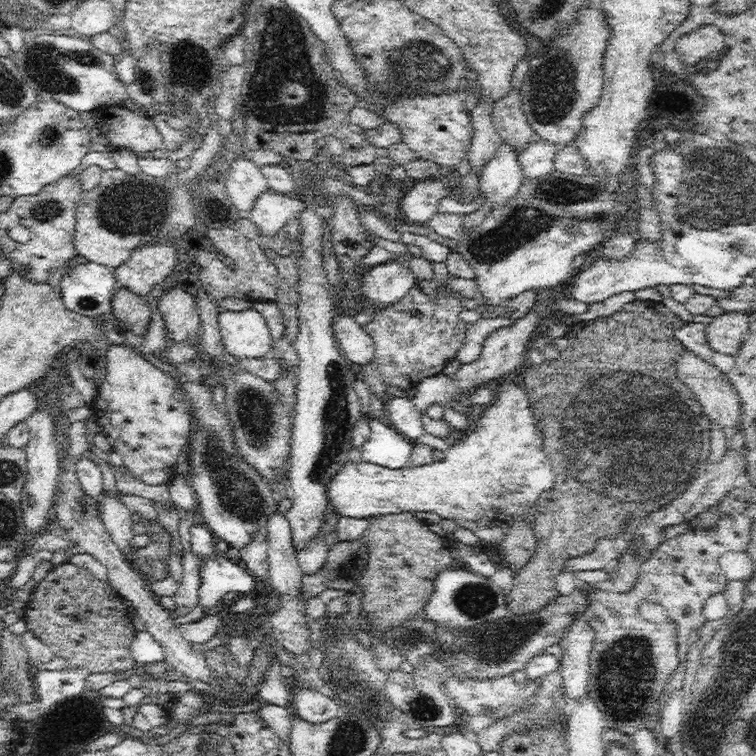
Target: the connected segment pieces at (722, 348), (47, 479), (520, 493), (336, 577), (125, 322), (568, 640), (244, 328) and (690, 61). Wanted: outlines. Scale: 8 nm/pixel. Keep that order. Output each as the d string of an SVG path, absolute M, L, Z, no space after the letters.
M746 312L724 313L705 326L710 347L718 353L734 356L748 337L750 320Z
M36 409L26 420L29 428L29 442L23 449L26 452L28 480L24 484L24 496L20 498L20 507L24 511L24 525L33 537L42 534L51 518L53 498L57 493L57 480L61 471L62 449L54 437L54 420L47 411Z
M510 381L510 384L502 383L500 385L494 385L494 388L495 398L493 404L484 411L483 415L472 427L466 430L466 436L464 436L464 438L455 441L453 445L450 445L450 447L445 450L446 458L439 463L429 463L419 466L411 465L408 468L392 469L370 462L357 461L356 457L351 458L350 462L344 464L344 466L330 478L330 482L326 484L326 497L328 497L330 509L336 511L340 517L346 516L350 518L378 517L410 511L414 513L418 511L433 512L443 519L455 520L458 523L458 527L468 528L468 530L471 530L478 536L480 540L479 543L482 544L500 544L507 535L510 522L513 522L516 518L525 518L525 520L533 522L532 518L534 517L534 512L532 506L537 504L537 500L540 498L540 492L546 492L546 490L550 490L550 488L554 486L555 474L552 470L551 461L543 454L542 433L540 433L536 425L534 425L534 415L525 388L518 386L514 381Z
M360 539L338 541L330 547L327 558L318 572L304 575L302 579L302 595L308 600L327 589L353 592L356 580L362 570L367 568L370 551Z
M126 287L115 288L113 302L111 303L112 314L111 320L113 327L124 334L124 332L131 332L133 335L143 337L150 326L151 307L145 304L144 298L133 293L132 290Z
M582 619L578 622L572 622L572 624L568 626L568 630L564 630L564 638L559 642L560 654L562 654L560 659L560 671L563 677L563 697L567 700L579 701L584 695L589 694L590 665L588 665L588 662L594 644L594 636L596 636L596 633L594 633L592 625Z
M256 310L221 312L218 318L225 351L236 357L264 358L273 351L273 342L266 320Z
M706 23L692 32L682 35L675 48L684 65L696 65L703 58L713 58L715 54L724 52L725 35L718 26Z

